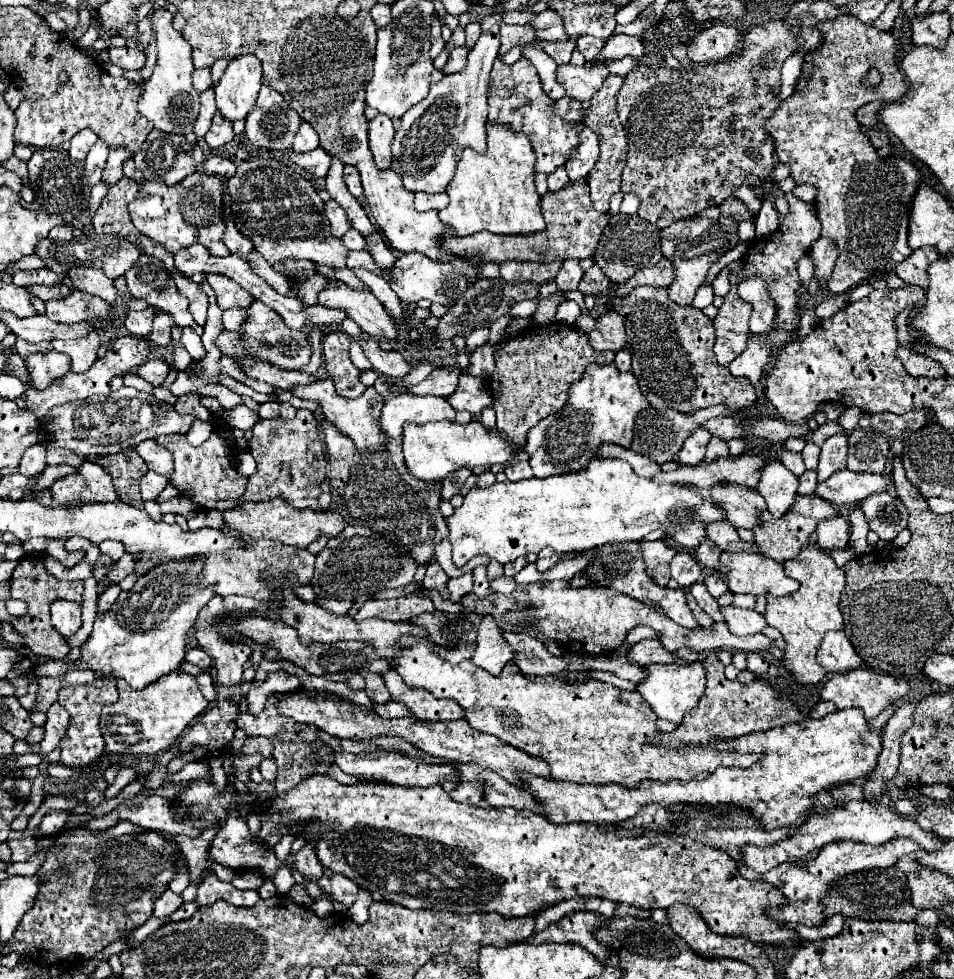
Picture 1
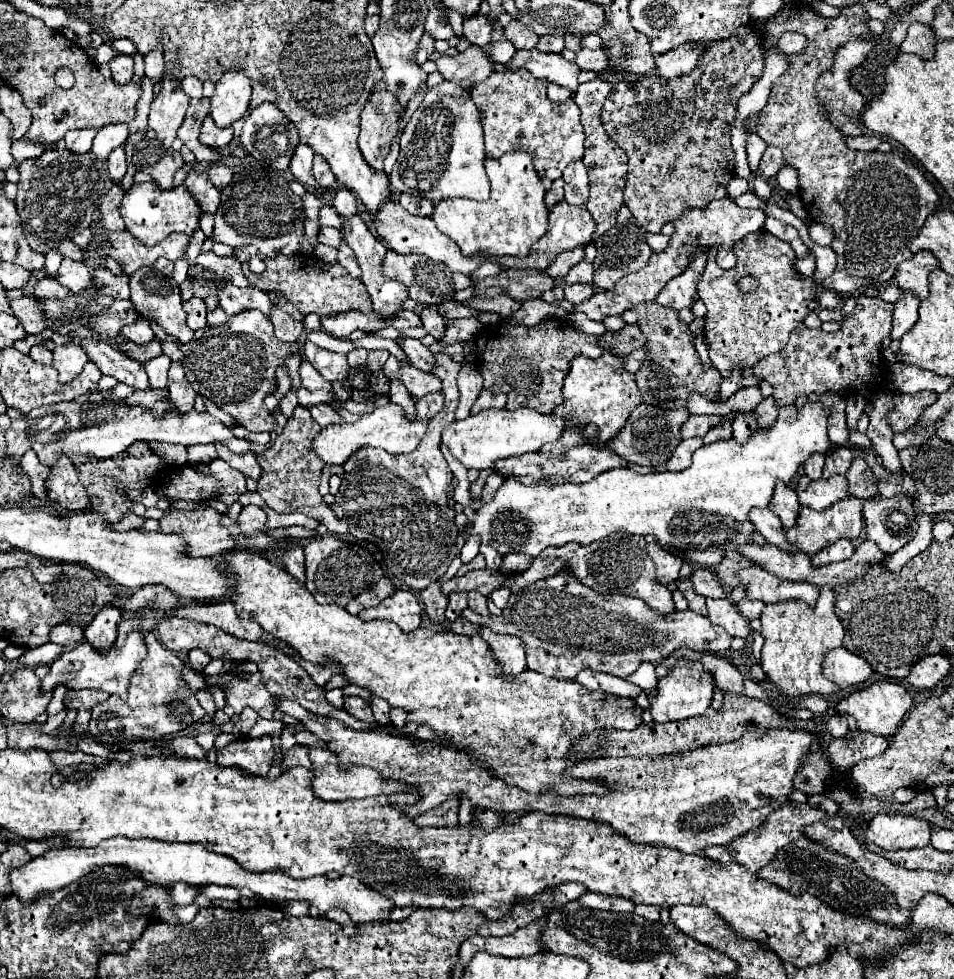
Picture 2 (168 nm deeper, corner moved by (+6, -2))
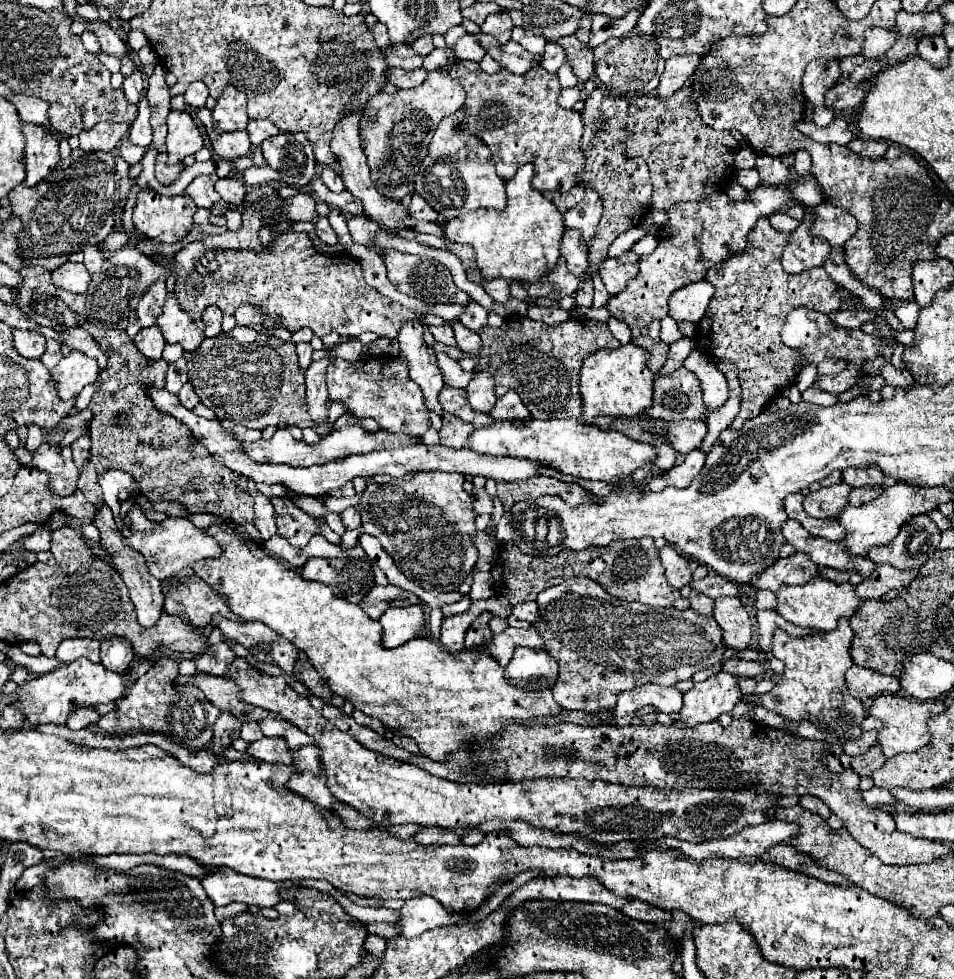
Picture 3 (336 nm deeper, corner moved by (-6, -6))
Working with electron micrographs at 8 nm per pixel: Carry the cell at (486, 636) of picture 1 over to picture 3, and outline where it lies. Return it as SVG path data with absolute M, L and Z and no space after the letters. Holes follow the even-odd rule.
M516 647L510 663L504 667L506 679L518 685L530 683L534 679L544 679L552 685L556 681L556 673L558 663L544 649L530 647Z

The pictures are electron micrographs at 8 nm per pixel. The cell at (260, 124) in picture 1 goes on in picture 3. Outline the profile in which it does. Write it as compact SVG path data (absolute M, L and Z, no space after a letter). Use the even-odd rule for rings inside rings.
M278 133L260 145L266 163L276 169L284 183L292 187L306 187L316 175L316 161L312 147L302 133Z

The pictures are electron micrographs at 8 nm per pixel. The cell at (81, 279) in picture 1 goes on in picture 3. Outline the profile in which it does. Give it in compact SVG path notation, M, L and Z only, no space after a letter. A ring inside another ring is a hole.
M66 261L64 265L60 265L58 269L52 271L52 283L56 287L62 287L72 293L86 293L90 279L92 279L92 275L86 271L84 263Z

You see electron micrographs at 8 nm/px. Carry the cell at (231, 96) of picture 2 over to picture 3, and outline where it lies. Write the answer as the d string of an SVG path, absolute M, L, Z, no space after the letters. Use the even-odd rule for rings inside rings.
M226 87L220 99L216 101L216 107L212 111L214 123L222 131L242 131L248 125L248 115L246 115L246 93L238 91L236 87Z

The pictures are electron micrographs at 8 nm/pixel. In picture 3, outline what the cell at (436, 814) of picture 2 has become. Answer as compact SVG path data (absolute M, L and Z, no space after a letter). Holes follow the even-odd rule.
M422 827L422 831L418 831L418 835L414 837L420 845L460 845L462 839L458 839L458 835L452 835L448 829L438 829L438 827Z

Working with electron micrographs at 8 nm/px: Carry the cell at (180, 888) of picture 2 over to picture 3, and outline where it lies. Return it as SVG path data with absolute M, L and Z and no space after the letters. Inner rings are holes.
M222 867L216 873L202 877L202 887L206 889L206 893L210 895L210 901L216 907L222 907L228 903L274 907L276 903L280 903L278 889L284 885L290 887L292 883L294 881L274 883L266 879L254 879L248 875L238 875L228 867Z

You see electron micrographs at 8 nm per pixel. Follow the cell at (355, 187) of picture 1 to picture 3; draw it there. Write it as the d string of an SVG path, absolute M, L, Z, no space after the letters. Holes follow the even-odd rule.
M354 215L354 217L348 219L348 229L350 229L350 235L356 243L370 245L370 239L374 237L374 233L380 227L372 219L368 219L366 215Z

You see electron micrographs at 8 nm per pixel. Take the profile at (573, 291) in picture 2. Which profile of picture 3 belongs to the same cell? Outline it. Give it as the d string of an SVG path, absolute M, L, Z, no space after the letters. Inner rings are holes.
M586 277L582 287L576 291L576 305L578 307L592 307L592 279Z

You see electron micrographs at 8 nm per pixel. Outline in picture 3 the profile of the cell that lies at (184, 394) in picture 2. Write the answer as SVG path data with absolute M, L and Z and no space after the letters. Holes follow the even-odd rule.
M186 383L186 385L180 389L178 399L180 399L180 403L182 403L186 409L194 409L194 407L200 403L200 399L198 395L194 393L194 389L192 389L190 383Z

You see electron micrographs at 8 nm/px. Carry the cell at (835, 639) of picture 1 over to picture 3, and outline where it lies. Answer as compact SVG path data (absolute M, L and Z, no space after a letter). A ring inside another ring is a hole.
M852 665L846 671L846 685L850 695L862 701L866 701L868 697L900 691L900 683L896 681L896 677L882 675L878 671L866 671L866 667L858 667L858 665Z

